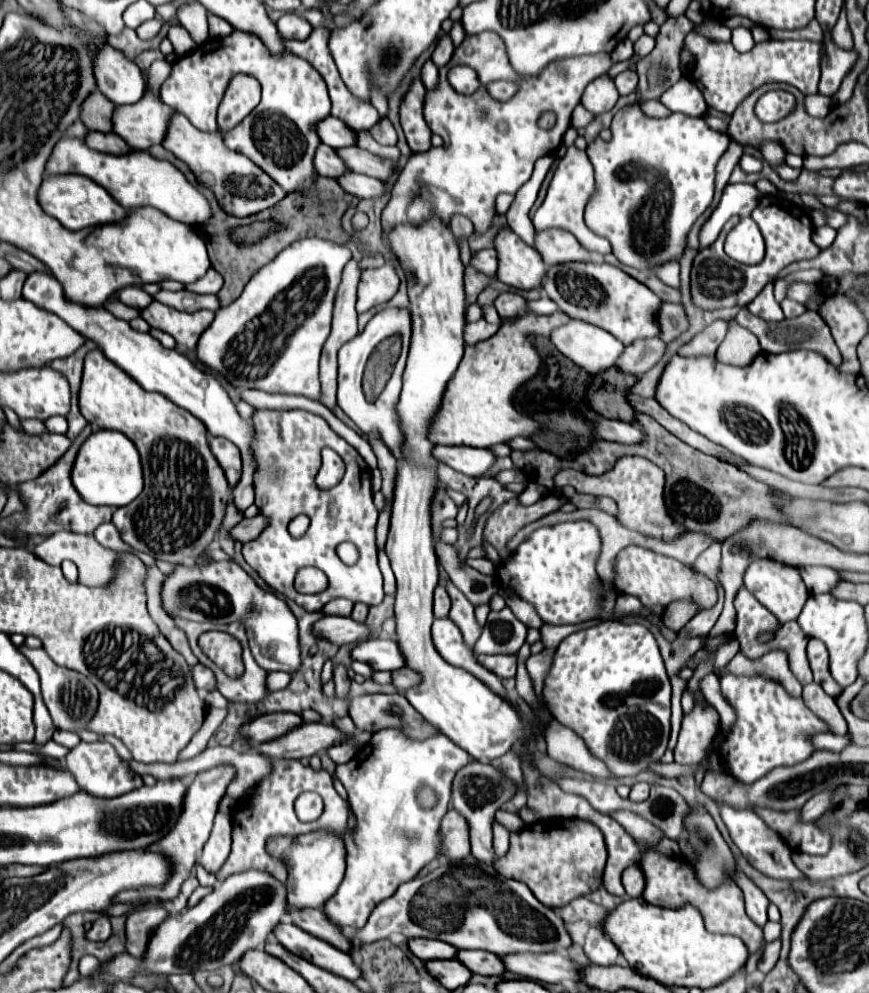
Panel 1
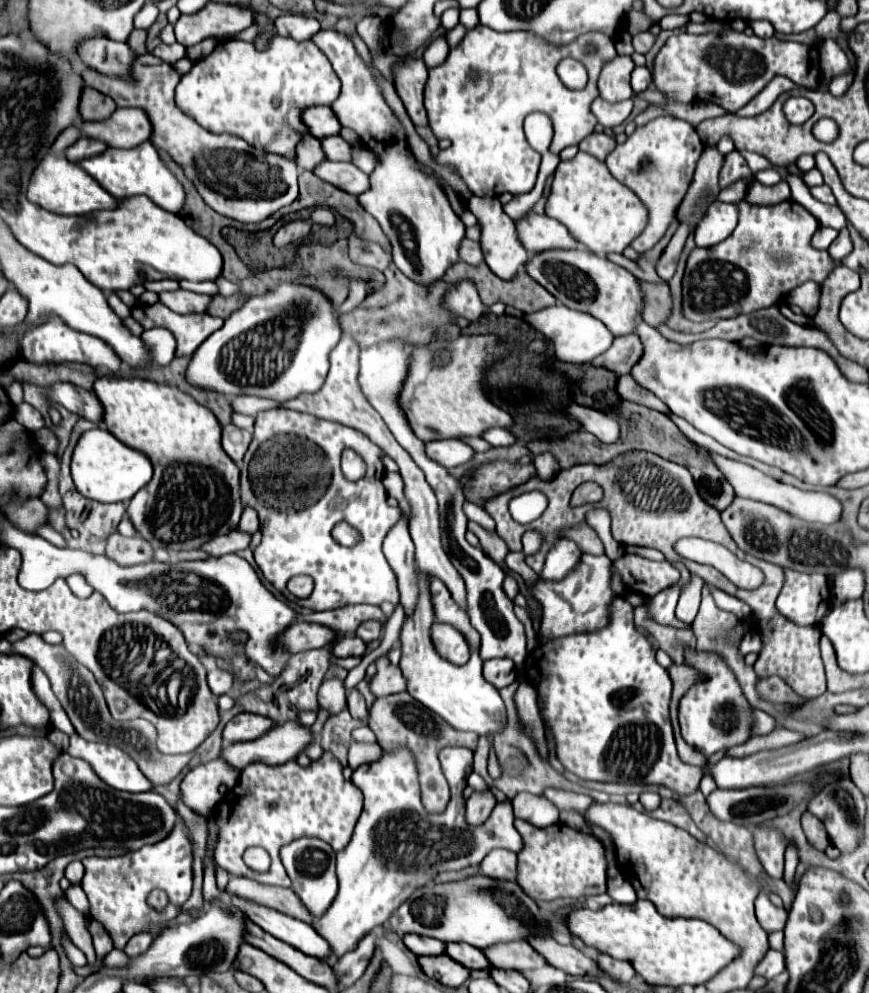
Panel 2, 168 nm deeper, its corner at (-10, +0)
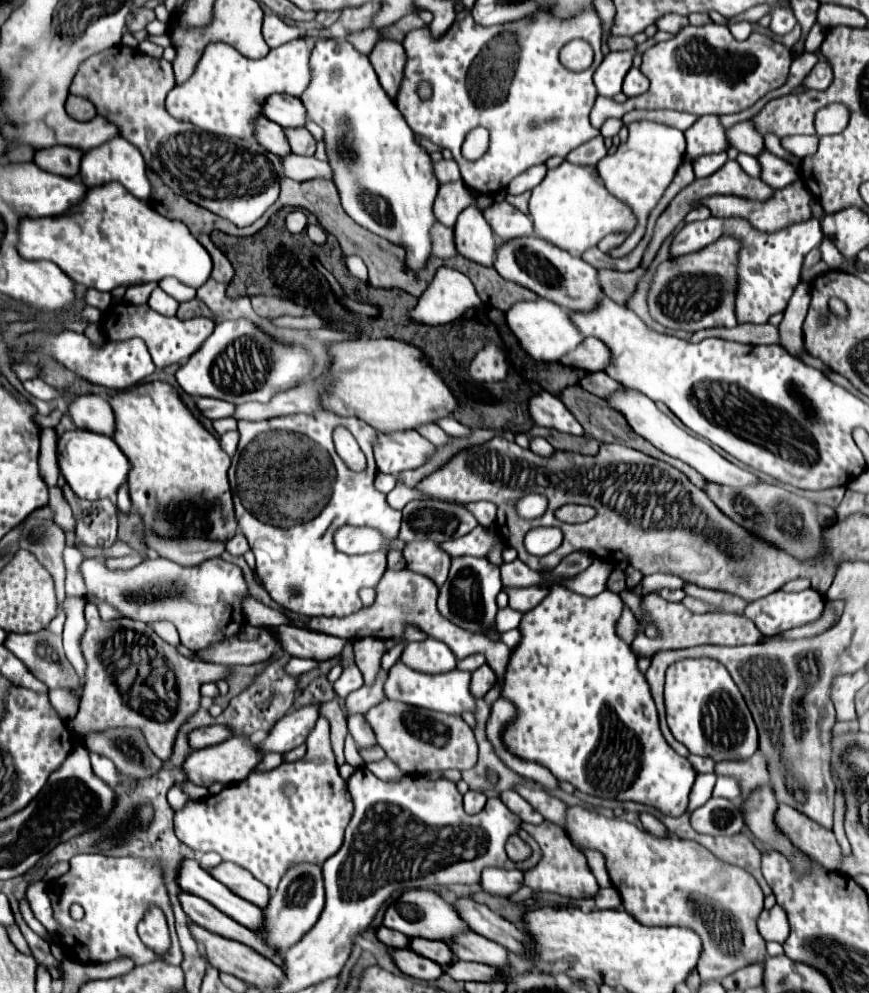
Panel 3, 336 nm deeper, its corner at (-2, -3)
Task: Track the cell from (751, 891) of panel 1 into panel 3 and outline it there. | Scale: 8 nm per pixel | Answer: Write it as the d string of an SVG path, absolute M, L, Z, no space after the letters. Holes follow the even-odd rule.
M775 905L773 909L763 909L757 919L757 929L765 941L783 943L789 935L789 921L785 909L781 905Z

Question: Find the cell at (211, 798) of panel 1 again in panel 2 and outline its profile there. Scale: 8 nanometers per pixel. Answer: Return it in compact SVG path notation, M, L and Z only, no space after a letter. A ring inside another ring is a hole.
M179 822L173 832L159 844L143 846L141 850L127 852L123 856L83 858L85 876L81 880L81 888L89 898L87 916L91 920L97 920L105 928L115 948L123 950L129 938L139 932L151 932L151 936L159 936L159 932L167 928L165 924L179 916L181 906L183 902L187 902L193 886L193 846L195 844L189 838L187 826ZM153 888L161 888L169 894L169 906L161 914L147 906L147 896Z

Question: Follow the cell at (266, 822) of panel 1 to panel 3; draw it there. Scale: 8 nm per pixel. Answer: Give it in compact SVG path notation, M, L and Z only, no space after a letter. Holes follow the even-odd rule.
M319 717L307 737L307 753L303 759L283 763L271 771L253 771L241 783L227 785L217 795L209 795L201 801L189 801L175 813L175 835L193 851L215 851L223 857L223 861L247 869L273 893L289 863L311 861L321 865L335 855L343 845L343 833L351 821L351 815L353 799L335 765L335 755L329 745L329 721Z

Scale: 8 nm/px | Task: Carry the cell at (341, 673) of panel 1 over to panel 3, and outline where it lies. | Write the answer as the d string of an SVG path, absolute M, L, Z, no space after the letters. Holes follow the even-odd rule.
M351 715L347 721L349 721L349 733L353 735L353 739L359 747L375 745L375 735L371 733L371 727L363 715Z

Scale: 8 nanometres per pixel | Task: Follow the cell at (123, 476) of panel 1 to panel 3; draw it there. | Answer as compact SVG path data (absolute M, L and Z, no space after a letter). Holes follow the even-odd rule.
M87 429L65 431L57 443L57 457L59 457L59 469L69 487L73 489L73 493L87 501L113 497L119 491L119 487L127 483L131 471L131 463L111 437Z

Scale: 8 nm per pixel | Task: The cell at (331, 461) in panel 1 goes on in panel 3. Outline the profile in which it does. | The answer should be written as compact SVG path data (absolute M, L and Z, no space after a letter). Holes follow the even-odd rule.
M337 427L333 433L333 441L335 441L335 449L339 453L339 457L343 459L343 463L351 469L351 471L363 471L365 469L365 455L359 449L355 437L345 429L345 427Z

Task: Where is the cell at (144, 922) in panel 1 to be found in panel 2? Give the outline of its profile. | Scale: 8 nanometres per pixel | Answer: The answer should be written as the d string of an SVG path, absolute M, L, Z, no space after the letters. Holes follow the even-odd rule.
M135 934L127 946L125 946L125 954L127 956L139 956L139 952L145 952L151 946L151 934Z

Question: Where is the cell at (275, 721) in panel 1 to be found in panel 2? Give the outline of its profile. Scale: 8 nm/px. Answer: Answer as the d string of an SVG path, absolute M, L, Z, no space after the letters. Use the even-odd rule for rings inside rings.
M239 714L233 720L229 720L227 726L223 728L223 744L255 740L263 736L263 732L267 732L271 726L273 722L269 718L255 716L255 714Z

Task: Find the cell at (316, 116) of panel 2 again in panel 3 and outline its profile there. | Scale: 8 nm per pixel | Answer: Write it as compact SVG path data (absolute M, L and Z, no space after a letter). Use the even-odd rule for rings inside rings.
M271 95L267 99L267 107L263 107L263 113L267 119L281 127L305 127L307 125L307 111L301 99L291 97L291 95Z

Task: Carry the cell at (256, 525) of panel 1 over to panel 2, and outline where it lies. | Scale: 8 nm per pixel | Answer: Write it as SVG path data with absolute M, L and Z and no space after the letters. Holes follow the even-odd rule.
M233 530L225 536L215 536L215 540L209 540L205 546L203 546L203 552L207 552L209 556L225 556L225 554L235 554L239 550L245 550L251 542L251 536L249 534L243 534L239 530Z

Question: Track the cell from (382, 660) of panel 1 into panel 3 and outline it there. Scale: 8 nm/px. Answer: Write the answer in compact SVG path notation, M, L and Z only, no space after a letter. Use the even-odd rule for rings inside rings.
M273 627L273 631L279 631L279 637L283 639L283 649L301 659L327 661L339 657L347 645L347 639L307 631L301 627Z

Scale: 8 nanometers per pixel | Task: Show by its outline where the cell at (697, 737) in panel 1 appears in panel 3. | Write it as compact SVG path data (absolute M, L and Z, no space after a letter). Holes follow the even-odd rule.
M681 659L669 665L665 707L673 737L693 755L707 755L715 761L747 759L759 747L759 735L751 713L729 671L715 659Z

